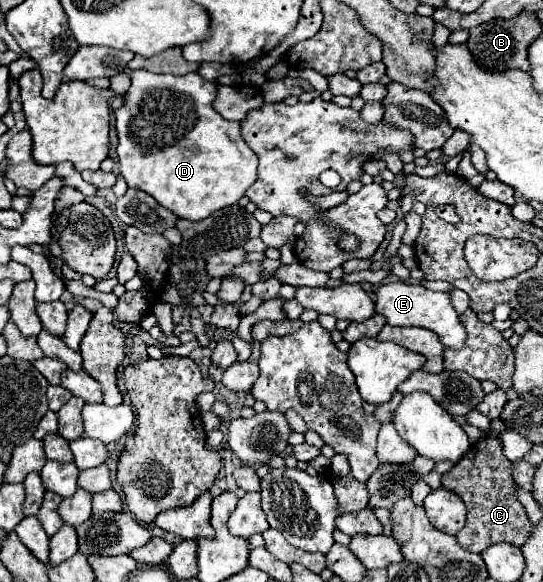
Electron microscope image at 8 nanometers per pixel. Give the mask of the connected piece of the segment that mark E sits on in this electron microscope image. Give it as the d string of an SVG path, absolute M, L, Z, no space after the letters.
M386 283L376 291L376 313L382 313L388 325L414 325L434 331L440 341L450 349L462 349L466 341L466 329L460 321L460 315L454 311L450 293L436 293L422 285L414 283Z

